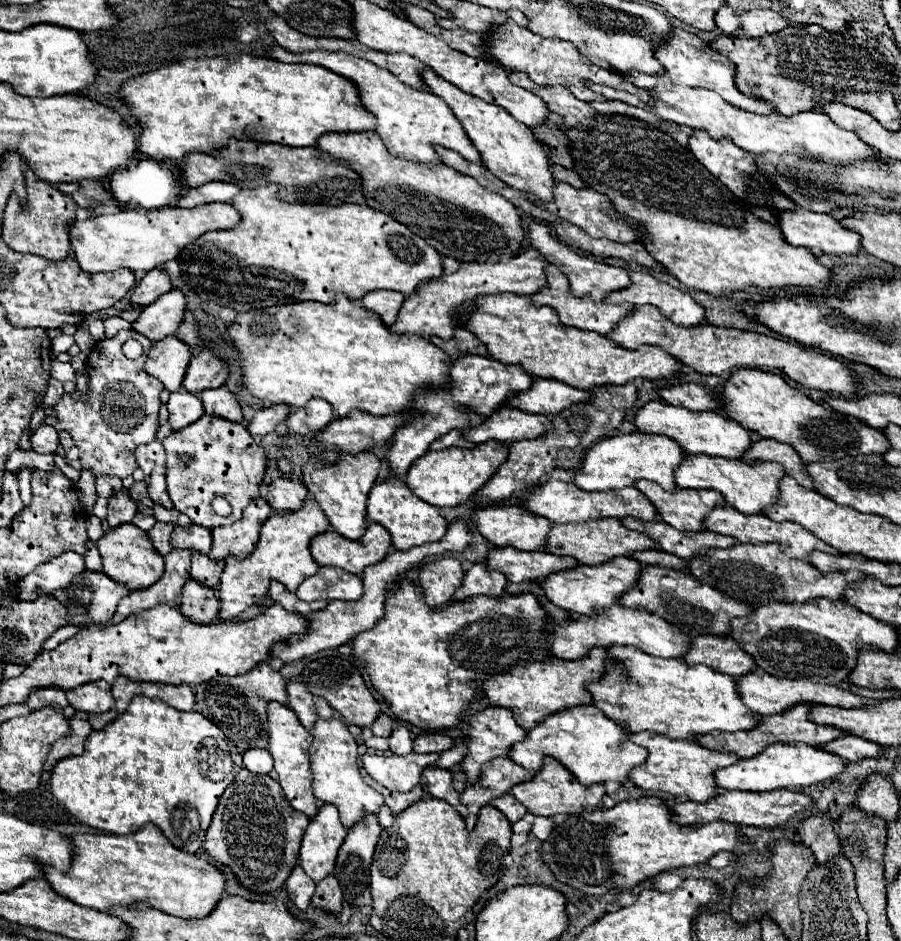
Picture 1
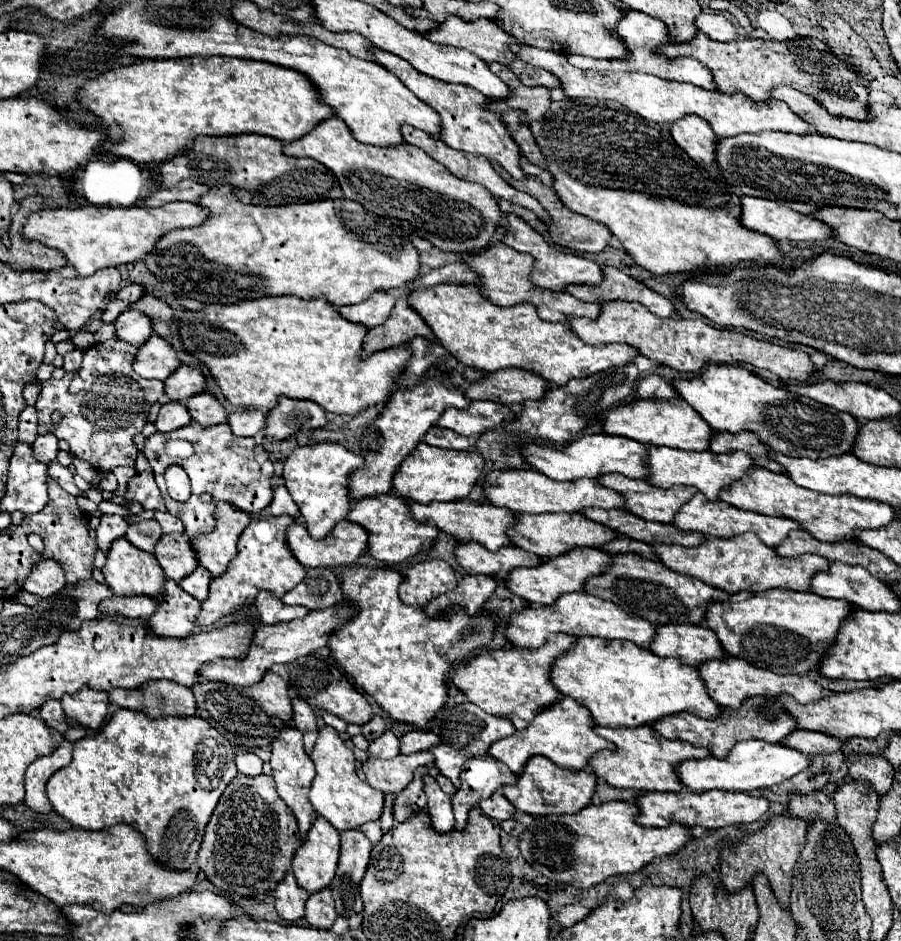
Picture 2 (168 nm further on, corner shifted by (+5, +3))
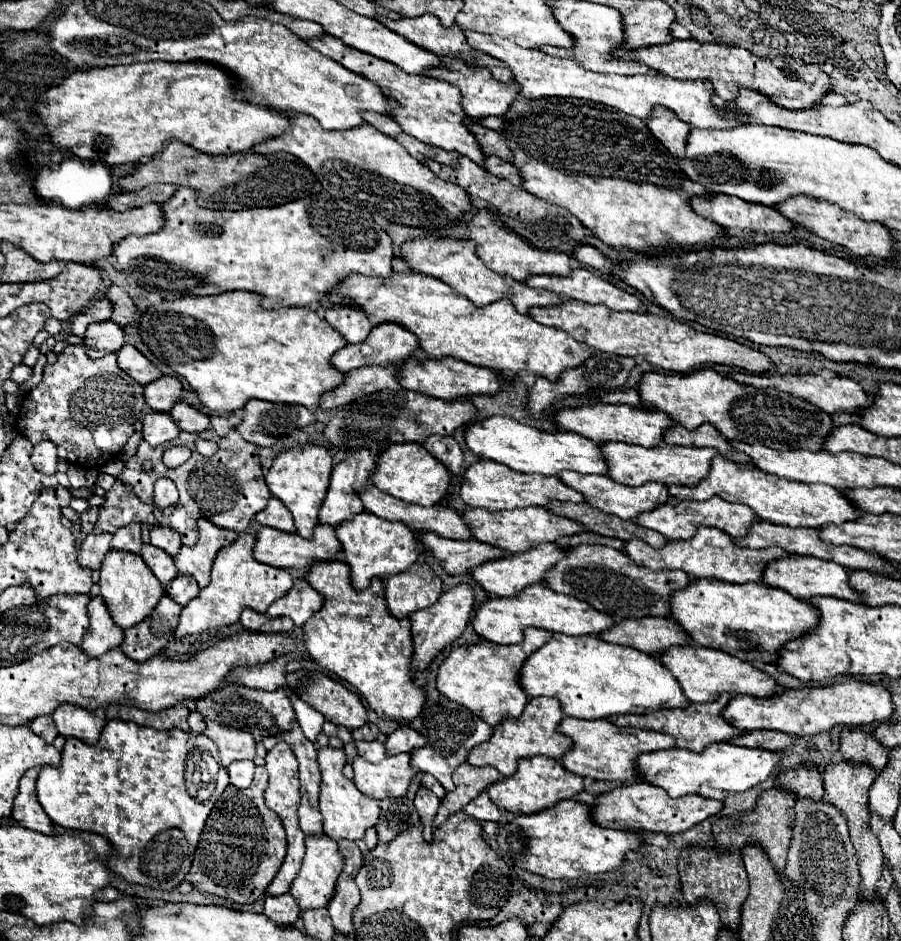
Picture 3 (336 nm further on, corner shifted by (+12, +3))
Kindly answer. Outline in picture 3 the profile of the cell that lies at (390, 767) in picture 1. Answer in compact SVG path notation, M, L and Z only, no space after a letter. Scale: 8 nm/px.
M388 755L380 763L370 763L362 757L352 761L354 767L354 783L356 787L374 797L374 799L388 799L388 797L404 797L416 769L410 765L410 755Z

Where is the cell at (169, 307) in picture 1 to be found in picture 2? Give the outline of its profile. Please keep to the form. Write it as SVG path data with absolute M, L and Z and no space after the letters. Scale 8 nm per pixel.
M127 309L115 319L115 339L119 339L119 341L141 347L151 335L153 335L151 321L147 315L139 313L139 311Z

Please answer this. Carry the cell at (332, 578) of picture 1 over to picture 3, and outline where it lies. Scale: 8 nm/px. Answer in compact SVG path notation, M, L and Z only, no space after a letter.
M298 577L294 579L294 585L292 589L276 599L270 607L268 607L268 615L270 617L290 617L294 621L296 627L302 627L316 611L320 611L324 605L324 597L304 579L304 577Z

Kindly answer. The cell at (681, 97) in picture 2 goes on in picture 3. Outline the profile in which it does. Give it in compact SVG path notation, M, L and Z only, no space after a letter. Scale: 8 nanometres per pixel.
M464 31L464 33L466 33L468 43L474 49L484 51L484 53L504 61L510 67L510 71L514 73L514 81L522 87L522 95L526 99L578 97L578 99L588 99L594 103L610 105L610 107L624 111L628 115L634 115L642 121L652 117L652 109L656 105L662 105L662 107L676 111L676 115L680 119L684 119L690 127L698 127L698 129L734 129L744 123L752 123L752 119L744 113L722 109L722 107L714 105L712 97L716 93L714 93L714 87L710 81L678 81L678 79L664 77L664 75L660 75L660 77L650 77L650 75L624 77L624 75L594 73L594 71L580 67L578 63L554 59L540 49L526 49L526 47L520 47L508 39L496 39L496 37L476 33L476 31Z

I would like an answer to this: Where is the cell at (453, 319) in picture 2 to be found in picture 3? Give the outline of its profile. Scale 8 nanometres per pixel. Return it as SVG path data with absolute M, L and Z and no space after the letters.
M394 273L392 279L348 275L348 279L344 279L336 291L328 293L316 307L332 307L340 303L362 307L372 319L372 325L384 321L404 325L416 333L422 349L432 359L452 357L492 371L528 371L532 375L542 375L548 381L558 381L560 373L580 367L594 355L588 345L578 343L566 331L540 325L532 317L520 315L508 299L500 299L480 309L462 295L456 295L446 283L422 273Z

